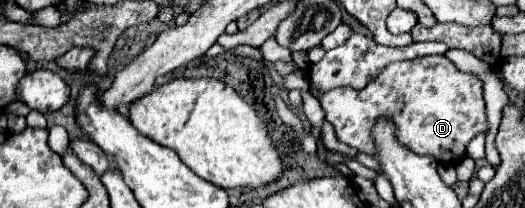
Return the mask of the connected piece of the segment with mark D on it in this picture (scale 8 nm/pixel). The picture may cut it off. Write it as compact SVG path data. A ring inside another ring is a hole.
M428 56L428 58L414 58L404 62L388 64L378 76L370 78L364 90L354 88L334 88L330 92L312 92L318 98L326 120L334 126L336 138L360 152L376 156L376 144L372 136L372 128L380 118L390 120L396 124L396 138L402 146L410 148L420 156L430 156L438 164L456 164L466 156L468 142L478 136L478 132L488 132L486 120L486 104L482 98L482 80L474 74L460 72L446 56Z

